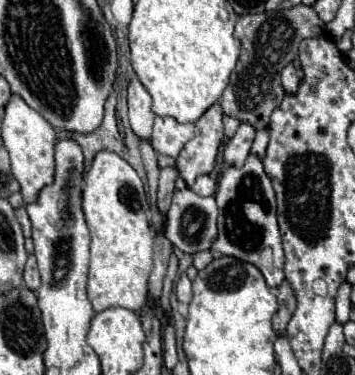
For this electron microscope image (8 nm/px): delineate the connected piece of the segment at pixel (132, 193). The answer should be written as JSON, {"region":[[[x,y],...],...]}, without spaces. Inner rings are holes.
{"region":[[[99,151],[85,173],[83,179],[83,215],[87,227],[91,231],[91,265],[89,265],[89,285],[87,297],[95,311],[103,311],[109,307],[125,307],[131,311],[139,311],[147,299],[147,279],[153,269],[153,229],[147,221],[147,197],[143,191],[143,183],[135,169],[121,159],[113,151]]]}

